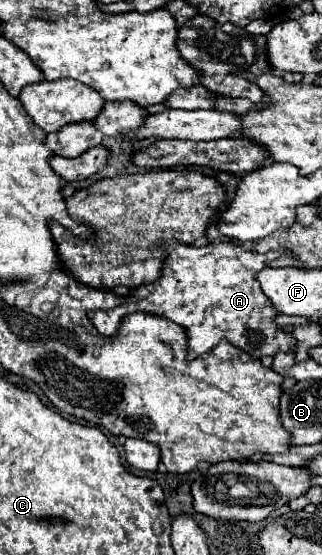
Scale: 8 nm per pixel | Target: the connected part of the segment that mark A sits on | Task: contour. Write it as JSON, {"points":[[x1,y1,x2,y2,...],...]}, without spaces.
{"points":[[219,242,219,244,207,244,207,246,189,246,189,244,171,244,167,248,165,254,165,262,161,268,161,276,155,282,149,284,141,284,135,290,131,290,121,304,117,304,111,310,91,310,89,312,89,320,93,322,95,330,101,336,115,336,119,330,121,320,127,314,133,312,147,312,153,316,161,316,167,318,179,326,185,328,187,334,187,356,189,360,195,360,197,356,205,354,207,350,211,350,213,346,217,346,221,340,227,340,229,344,245,350,247,354,251,354,253,358,261,358,261,356,275,356,277,352,291,352,293,350,293,336,285,330,281,330,275,324,275,316,277,312,273,310,269,298,265,298,265,294,261,294,261,286,257,286,255,274,259,270,265,268,265,256,245,250,239,244,233,242]]}

